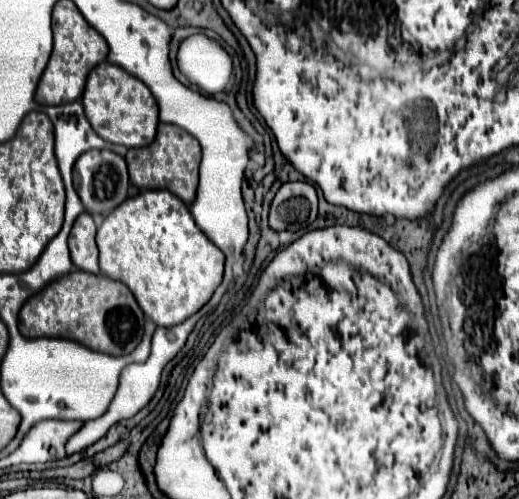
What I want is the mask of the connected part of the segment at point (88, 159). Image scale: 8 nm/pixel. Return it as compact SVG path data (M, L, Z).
M89 150L75 162L75 190L91 214L109 214L125 198L129 190L129 174L125 158L111 150Z

